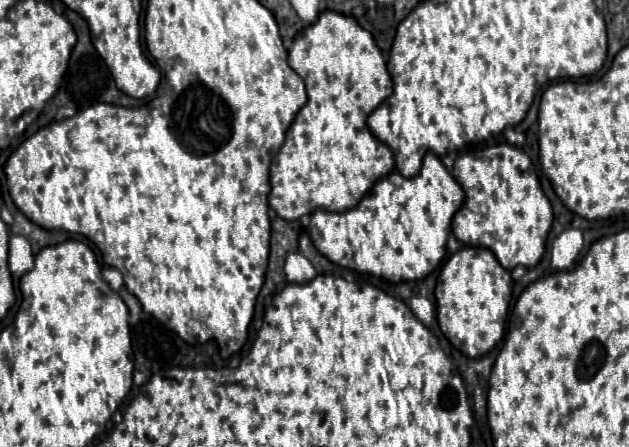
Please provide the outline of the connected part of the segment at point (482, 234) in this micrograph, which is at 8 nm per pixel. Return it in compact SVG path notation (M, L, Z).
M503 143L461 153L451 173L465 191L465 203L453 217L453 235L463 245L491 249L507 271L517 265L535 267L545 251L553 211L531 159L521 149Z

